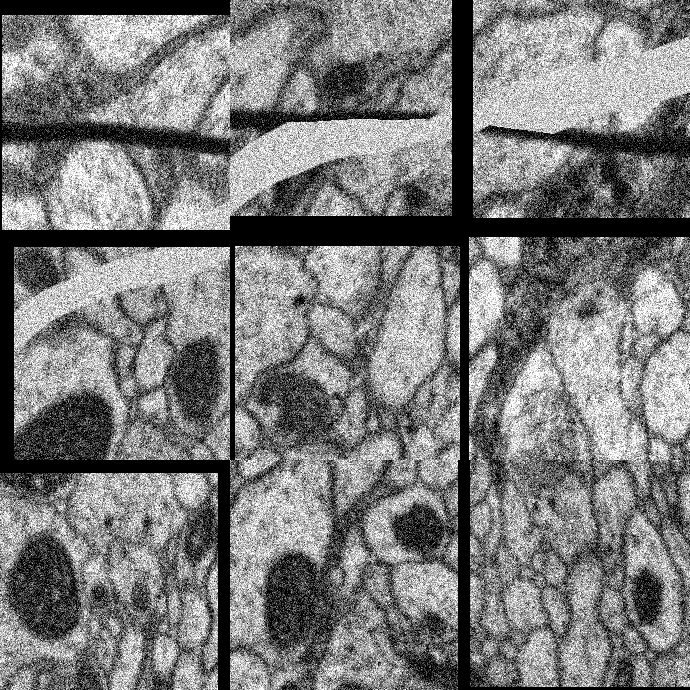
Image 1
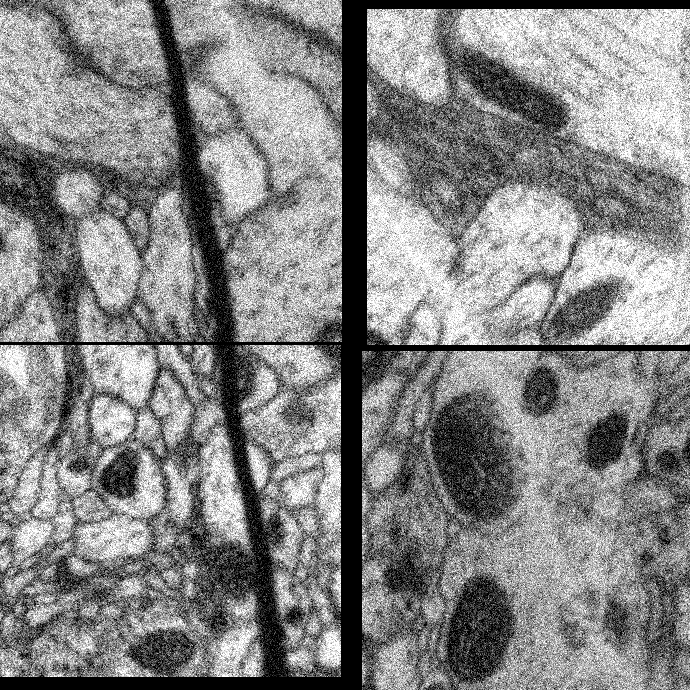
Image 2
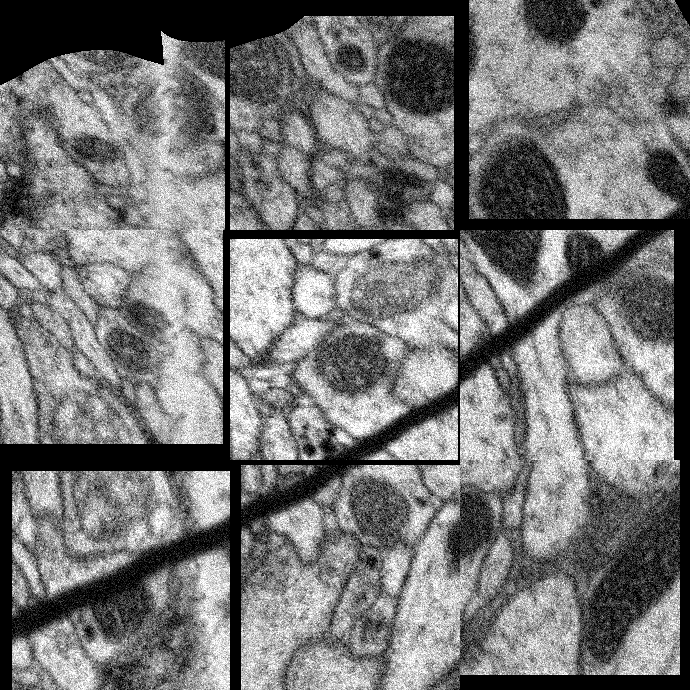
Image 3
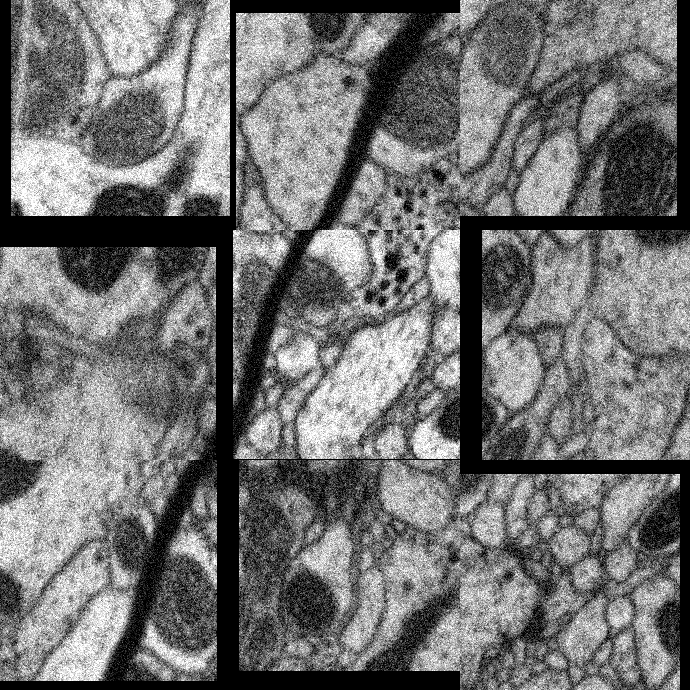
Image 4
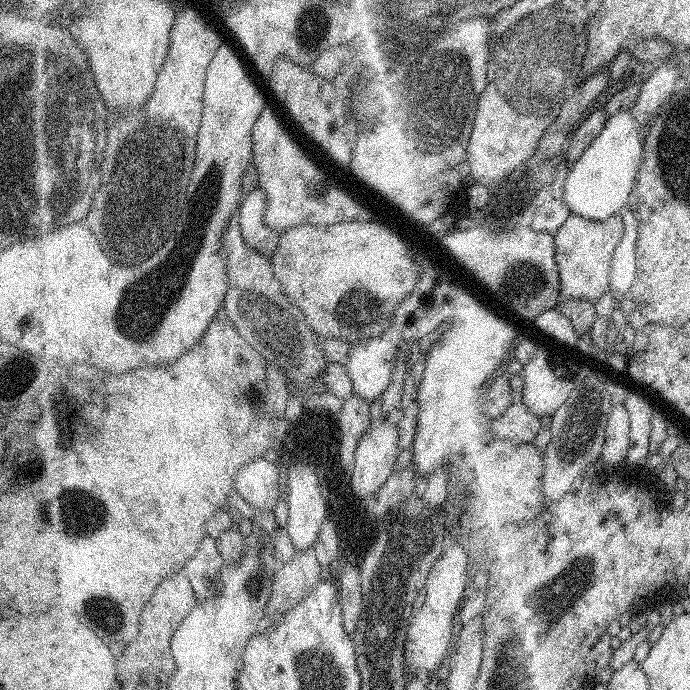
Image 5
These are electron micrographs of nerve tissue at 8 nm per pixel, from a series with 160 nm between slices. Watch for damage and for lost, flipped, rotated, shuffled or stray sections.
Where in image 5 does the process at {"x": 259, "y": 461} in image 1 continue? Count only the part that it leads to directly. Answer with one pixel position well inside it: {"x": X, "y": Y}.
{"x": 372, "y": 363}

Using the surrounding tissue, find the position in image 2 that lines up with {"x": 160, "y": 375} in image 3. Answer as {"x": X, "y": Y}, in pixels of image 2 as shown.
{"x": 103, "y": 425}

